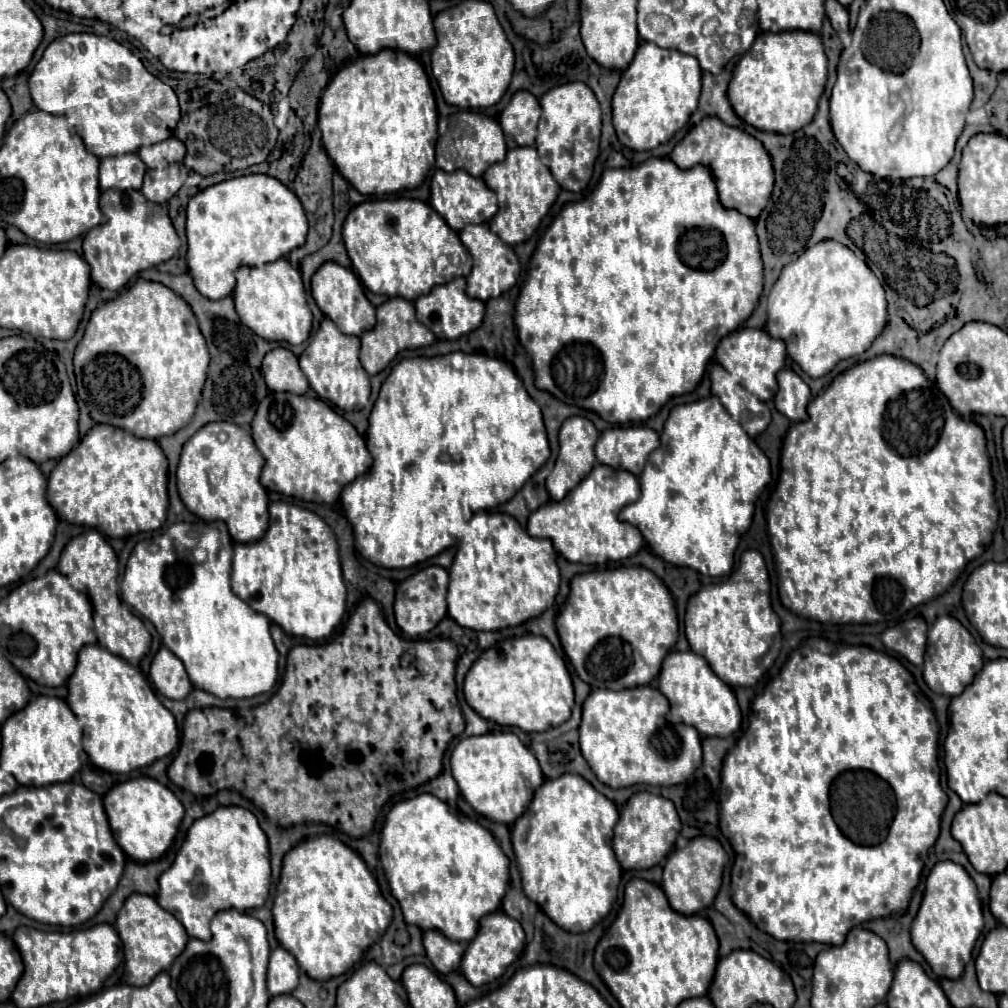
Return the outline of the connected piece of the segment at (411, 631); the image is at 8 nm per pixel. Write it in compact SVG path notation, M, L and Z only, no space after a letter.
M429 566L413 574L411 578L403 580L397 588L395 594L395 620L397 626L407 634L407 636L419 636L437 626L439 620L445 618L447 614L447 586L449 586L449 574L441 566Z

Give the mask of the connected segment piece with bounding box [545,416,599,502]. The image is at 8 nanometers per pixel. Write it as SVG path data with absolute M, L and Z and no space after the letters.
M571 416L563 422L561 430L559 430L559 456L555 460L555 466L551 470L551 474L547 476L547 492L551 496L553 502L561 502L583 478L589 476L591 468L595 466L595 454L593 454L593 446L599 438L597 428L593 426L591 420L581 418L581 416Z

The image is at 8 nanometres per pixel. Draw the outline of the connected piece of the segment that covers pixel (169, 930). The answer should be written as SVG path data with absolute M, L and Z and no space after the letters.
M131 894L125 900L123 908L119 910L115 928L123 942L125 952L123 980L129 986L147 986L159 972L169 970L169 966L185 950L189 940L181 922L177 922L173 914L169 914L167 910L161 910L161 906L157 906L157 900L147 894Z

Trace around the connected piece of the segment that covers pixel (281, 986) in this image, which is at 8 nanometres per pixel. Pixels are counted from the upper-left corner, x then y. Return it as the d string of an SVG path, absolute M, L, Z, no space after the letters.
M275 948L269 958L267 990L271 996L291 994L299 984L297 960L283 948Z

